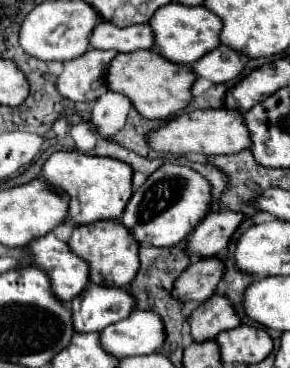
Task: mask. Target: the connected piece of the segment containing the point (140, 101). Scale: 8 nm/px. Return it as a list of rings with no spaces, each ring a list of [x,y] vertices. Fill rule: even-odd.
[[[138,50],[138,52],[118,54],[112,60],[108,68],[108,76],[106,76],[108,88],[128,96],[134,108],[144,118],[150,118],[150,120],[166,120],[170,116],[180,114],[192,100],[194,80],[196,80],[196,74],[192,72],[192,68],[168,62],[156,50]]]

